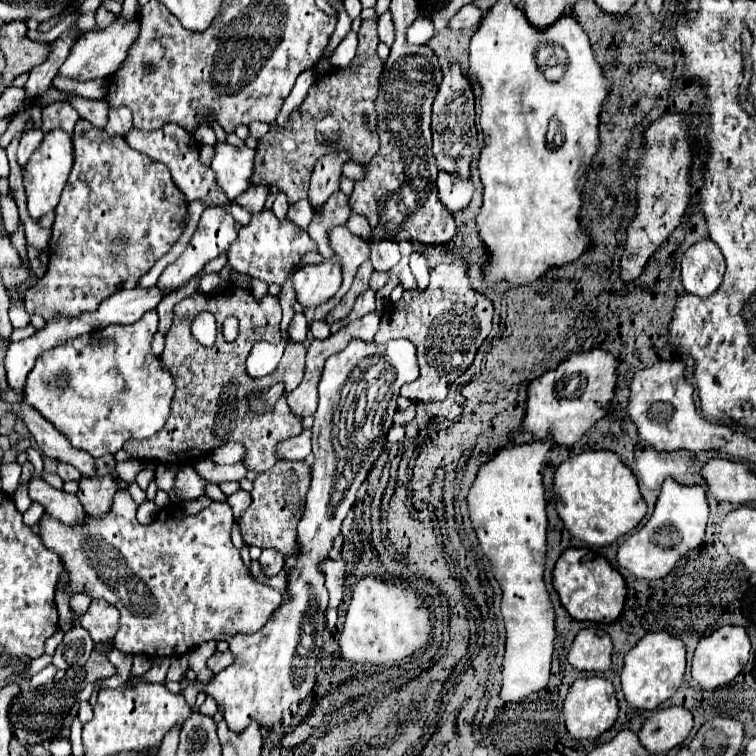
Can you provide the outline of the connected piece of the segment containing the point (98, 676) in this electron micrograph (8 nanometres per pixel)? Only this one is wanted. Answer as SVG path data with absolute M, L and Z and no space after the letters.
M96 646L90 660L82 668L68 668L66 676L60 682L54 682L50 686L46 684L40 688L30 688L30 686L26 686L26 682L20 684L22 690L12 700L12 706L10 706L10 726L12 726L12 734L18 738L18 742L24 748L52 742L54 738L58 738L60 730L64 726L64 718L70 714L72 706L76 704L78 692L90 682L110 678L116 674L116 668L108 662L108 658L104 654L100 654L102 650L112 650L112 646Z

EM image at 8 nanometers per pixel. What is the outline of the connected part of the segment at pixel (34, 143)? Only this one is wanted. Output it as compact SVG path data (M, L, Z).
M34 128L28 130L28 132L22 136L20 146L18 146L18 154L16 154L16 160L18 160L18 166L20 166L22 172L24 172L26 164L28 164L30 154L40 146L42 138L44 138L44 132L42 132L42 130L34 130Z

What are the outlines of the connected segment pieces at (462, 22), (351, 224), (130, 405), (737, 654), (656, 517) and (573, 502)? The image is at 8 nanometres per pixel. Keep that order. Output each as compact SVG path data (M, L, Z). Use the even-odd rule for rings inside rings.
M468 4L464 8L460 8L460 12L450 20L450 28L452 30L476 30L478 28L478 20L482 20L484 12L476 6L476 4Z
M352 214L352 218L346 222L346 228L348 228L352 234L356 234L356 236L360 236L360 238L364 238L364 240L368 240L368 236L370 236L370 224L368 224L368 220L366 220L364 216Z
M150 310L150 314L142 316L138 322L128 326L106 326L102 330L94 330L70 340L56 344L52 350L44 352L38 358L34 370L28 374L24 388L24 402L36 408L60 434L64 434L72 448L84 450L94 458L104 454L116 454L126 440L136 438L144 440L160 432L170 416L170 404L174 396L174 376L160 362L158 356L152 354L152 336L158 328L158 314Z
M722 626L714 634L704 636L698 642L692 660L692 678L700 684L702 690L714 690L718 686L730 684L746 666L748 652L750 652L750 640L746 630L742 626Z
M668 478L658 496L652 518L644 524L642 530L634 532L620 548L618 548L618 564L620 568L630 570L638 578L664 578L674 564L692 548L696 548L708 524L708 500L702 486L684 486L676 480Z
M610 450L584 452L578 458L562 462L554 476L554 486L558 494L558 514L566 530L586 542L588 548L608 546L620 536L632 532L640 520L646 516L646 502L638 490L636 476L632 470Z

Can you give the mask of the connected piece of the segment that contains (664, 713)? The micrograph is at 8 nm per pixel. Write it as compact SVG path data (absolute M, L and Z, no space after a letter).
M672 706L656 710L642 726L638 738L652 754L668 752L680 746L692 732L692 714L686 708Z

